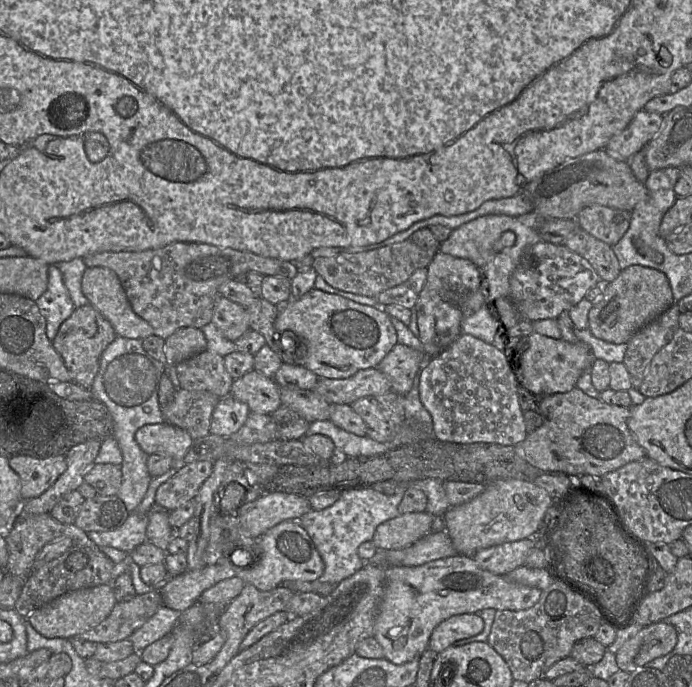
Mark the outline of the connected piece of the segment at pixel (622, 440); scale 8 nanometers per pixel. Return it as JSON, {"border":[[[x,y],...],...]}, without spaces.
{"border":[[[577,386],[565,393],[540,397],[538,411],[543,418],[542,425],[527,433],[526,438],[514,447],[521,459],[544,473],[563,473],[571,478],[579,478],[583,475],[602,477],[647,456],[645,449],[640,446],[628,428],[630,409],[590,397]]]}

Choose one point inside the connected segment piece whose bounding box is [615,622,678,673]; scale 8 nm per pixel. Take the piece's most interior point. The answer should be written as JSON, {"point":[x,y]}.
{"point":[658,639]}

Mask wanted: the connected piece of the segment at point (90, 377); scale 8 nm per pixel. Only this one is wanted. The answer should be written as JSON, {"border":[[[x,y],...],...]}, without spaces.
{"border":[[[91,304],[76,308],[61,324],[52,344],[62,357],[73,382],[90,389],[99,370],[100,357],[117,334],[111,323]]]}

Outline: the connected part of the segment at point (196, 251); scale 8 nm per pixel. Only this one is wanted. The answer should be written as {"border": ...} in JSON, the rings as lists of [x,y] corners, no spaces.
{"border":[[[185,242],[144,251],[100,252],[85,256],[83,260],[87,267],[113,270],[133,311],[152,326],[154,335],[164,340],[180,328],[201,329],[212,322],[215,302],[220,295],[219,287],[226,281],[249,271],[292,280],[300,270],[299,265],[291,261],[211,244]]]}

